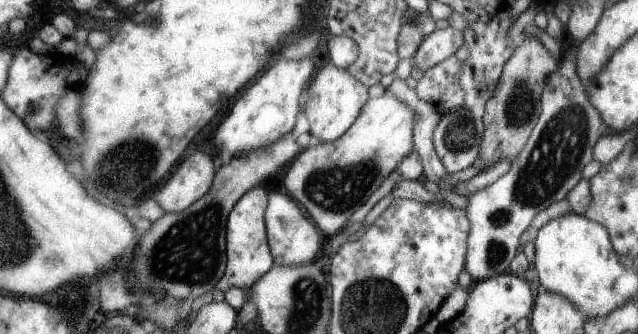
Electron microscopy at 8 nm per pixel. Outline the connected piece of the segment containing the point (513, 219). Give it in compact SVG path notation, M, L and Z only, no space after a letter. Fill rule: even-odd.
M569 48L560 56L559 68L545 81L542 92L539 118L535 128L528 136L525 146L518 157L511 161L511 167L495 183L487 186L480 192L469 196L469 205L466 207L470 218L470 231L466 261L464 269L474 278L474 282L491 278L492 276L510 272L510 262L517 254L519 238L522 232L531 224L533 217L550 204L563 200L583 179L583 168L594 159L594 146L602 135L599 133L603 119L599 111L591 104L586 88L579 78L576 69L576 52L578 48Z

